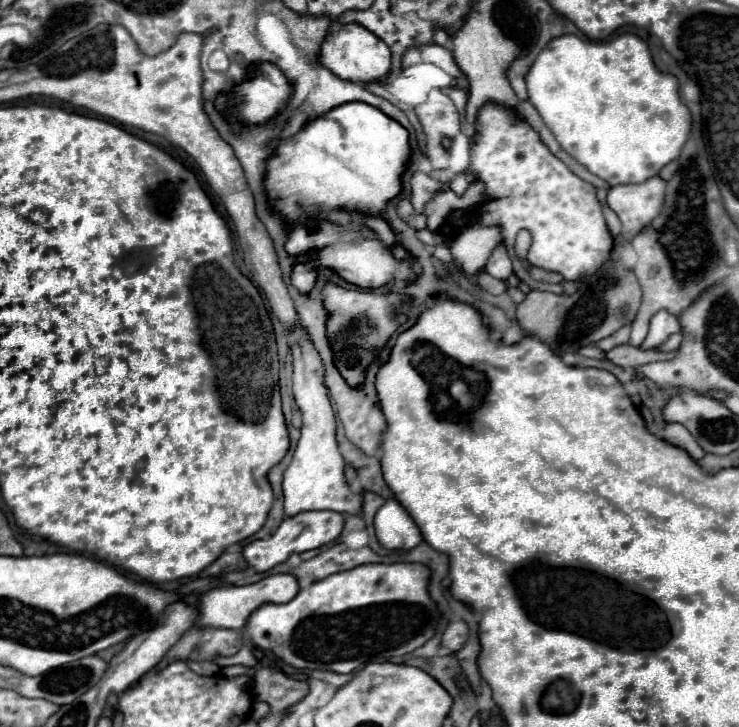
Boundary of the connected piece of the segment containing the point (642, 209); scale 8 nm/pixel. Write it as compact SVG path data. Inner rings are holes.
M658 176L642 184L614 186L608 192L606 204L614 210L622 222L622 236L630 242L642 226L646 226L656 214L660 214L660 202L664 202L666 182Z

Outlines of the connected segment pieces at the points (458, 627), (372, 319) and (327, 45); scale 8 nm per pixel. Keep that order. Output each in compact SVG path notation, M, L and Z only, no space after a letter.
M456 620L456 622L450 622L442 634L442 648L450 650L450 652L458 652L464 642L468 638L468 626L466 622L462 620Z
M334 284L324 286L322 298L324 298L324 306L330 314L326 332L332 342L334 364L350 386L358 386L364 380L366 366L378 356L378 352L386 346L388 338L396 332L398 318L390 316L392 306L406 302L408 298L400 296L400 294L392 294L392 292L378 294L372 290L344 290Z
M346 24L340 28L338 34L330 34L326 38L320 50L320 62L324 62L324 66L328 66L336 76L344 80L370 84L370 82L380 82L388 76L392 68L392 52L370 30L364 30L362 26L356 24Z

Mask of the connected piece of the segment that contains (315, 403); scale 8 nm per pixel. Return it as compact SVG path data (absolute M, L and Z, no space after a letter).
M300 330L302 338L292 340L290 348L294 354L294 400L302 412L302 428L300 440L294 452L294 458L284 472L282 492L284 492L284 512L286 516L294 516L304 510L334 510L354 514L360 510L362 498L354 494L344 480L344 460L338 452L336 444L336 418L328 400L328 390L320 374L324 372L322 362L308 340L306 330Z

